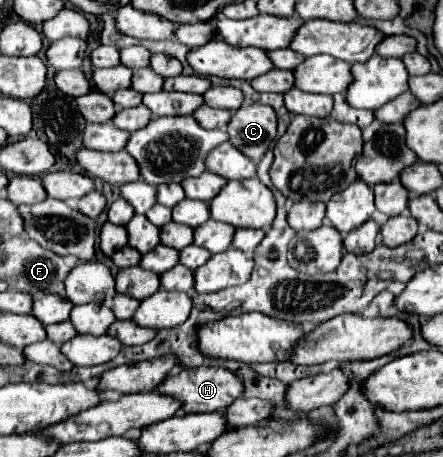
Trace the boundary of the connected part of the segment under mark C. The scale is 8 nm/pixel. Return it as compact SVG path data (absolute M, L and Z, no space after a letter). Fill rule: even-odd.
M258 102L242 106L228 122L230 142L254 164L258 164L276 140L276 124L276 112L272 106Z

